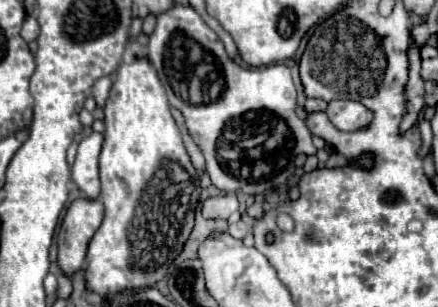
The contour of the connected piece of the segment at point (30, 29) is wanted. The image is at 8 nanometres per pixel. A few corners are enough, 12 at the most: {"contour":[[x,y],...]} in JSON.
{"contour":[[29,16],[21,28],[25,42],[37,38],[39,24],[35,16]]}

